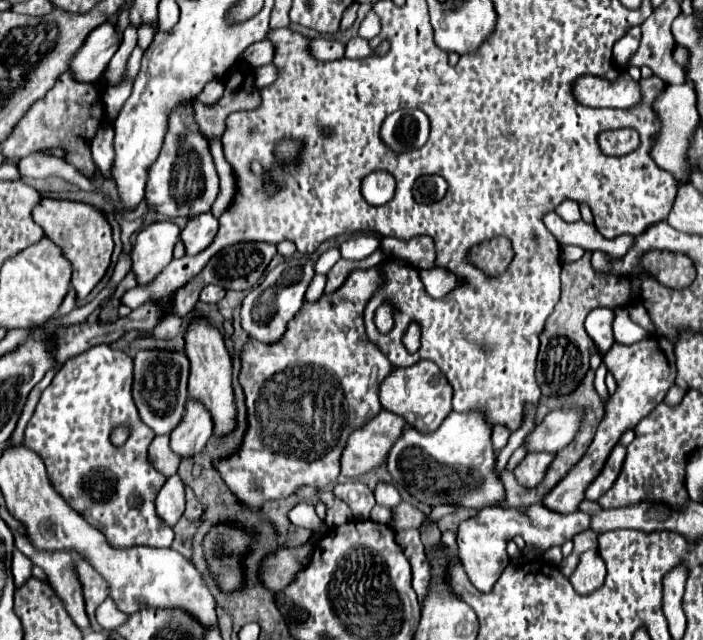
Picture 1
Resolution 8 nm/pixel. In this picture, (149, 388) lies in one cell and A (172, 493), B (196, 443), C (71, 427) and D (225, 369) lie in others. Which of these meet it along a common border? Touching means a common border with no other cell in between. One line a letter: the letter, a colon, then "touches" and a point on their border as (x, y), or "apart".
A: apart
B: touches (181, 418)
C: touches (134, 401)
D: touches (188, 372)

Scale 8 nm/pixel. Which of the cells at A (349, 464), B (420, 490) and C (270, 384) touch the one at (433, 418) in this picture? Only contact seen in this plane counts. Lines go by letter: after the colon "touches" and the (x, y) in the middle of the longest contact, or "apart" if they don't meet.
A: touches (396, 414)
B: touches (431, 430)
C: touches (378, 389)

